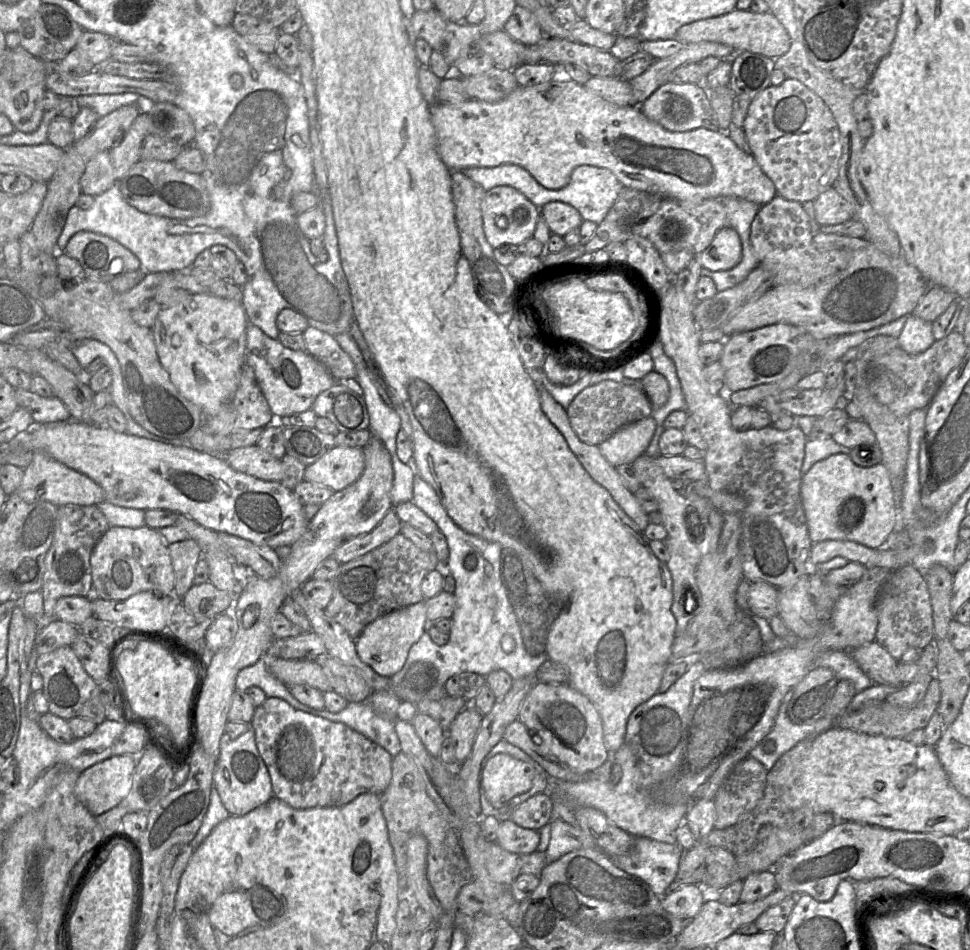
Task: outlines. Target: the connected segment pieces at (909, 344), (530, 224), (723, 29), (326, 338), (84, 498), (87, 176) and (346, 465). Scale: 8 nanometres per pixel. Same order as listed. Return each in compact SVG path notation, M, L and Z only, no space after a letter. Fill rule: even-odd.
M915 314L907 317L897 339L899 346L909 354L920 354L936 341L932 323L919 318Z
M496 186L485 192L481 203L483 230L488 243L496 248L503 244L519 245L533 236L540 208L511 186Z
M735 9L727 14L697 20L680 27L675 38L683 43L711 41L726 44L736 52L753 52L776 60L788 52L790 36L781 22L771 12L755 13L751 10Z
M308 326L302 333L306 351L326 367L335 381L342 378L356 379L353 360L334 336L312 326Z
M41 451L33 452L33 459L24 469L21 484L14 493L27 503L48 501L57 506L66 504L87 506L105 501L105 494L95 481Z
M103 151L96 154L87 163L80 186L83 194L98 196L110 189L116 182L110 152Z
M334 446L321 458L306 466L304 480L337 492L357 481L364 469L363 448Z

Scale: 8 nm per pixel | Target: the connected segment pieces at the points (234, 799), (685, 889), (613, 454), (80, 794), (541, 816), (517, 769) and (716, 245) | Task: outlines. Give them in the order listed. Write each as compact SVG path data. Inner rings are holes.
M251 726L238 737L226 732L220 740L220 752L214 771L213 785L230 815L243 816L269 801L273 795L269 771L259 754L255 731Z
M697 884L684 885L661 897L662 907L672 915L684 920L694 918L704 902L701 886Z
M649 416L622 426L598 447L602 455L614 467L632 463L645 453L655 430L656 421Z
M111 756L80 773L75 795L92 815L96 817L111 810L127 796L137 757Z
M547 792L537 793L522 802L510 820L520 827L539 830L552 819L553 800Z
M508 754L487 759L480 772L480 784L488 802L500 808L513 797L527 792L534 779L534 767Z
M724 227L716 233L711 244L699 255L700 263L705 269L730 270L742 259L740 236L736 230Z

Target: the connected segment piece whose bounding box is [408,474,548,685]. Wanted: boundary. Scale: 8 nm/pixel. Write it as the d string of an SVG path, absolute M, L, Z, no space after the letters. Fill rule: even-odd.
M418 474L415 475L413 481L411 502L426 513L445 535L449 557L440 568L454 577L456 587L453 592L455 608L451 617L452 626L448 643L443 646L435 644L428 631L425 631L408 658L409 666L413 659L415 663L432 664L439 673L439 684L441 685L445 684L451 676L462 672L486 676L494 670L504 670L513 680L536 674L548 656L547 653L532 656L525 649L520 626L500 578L502 546L497 542L490 542L467 533L455 524L446 512L436 491ZM471 553L476 554L478 564L475 569L467 570L464 560Z

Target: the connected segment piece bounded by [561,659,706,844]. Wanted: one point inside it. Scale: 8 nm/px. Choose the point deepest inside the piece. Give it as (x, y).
(656, 734)

